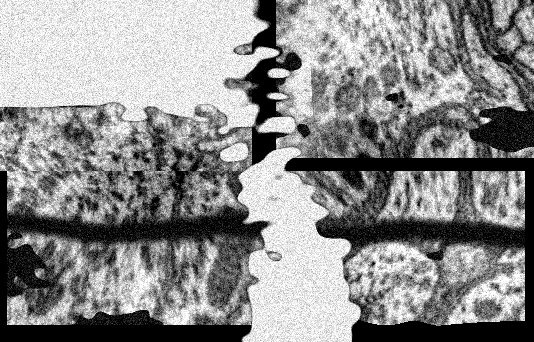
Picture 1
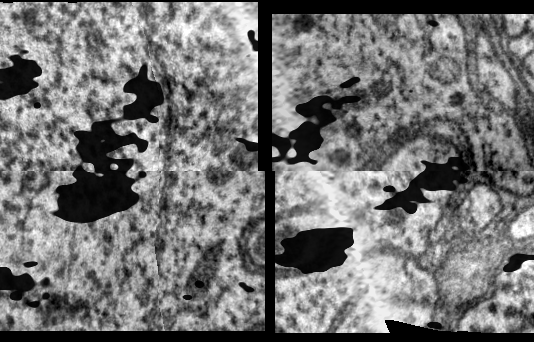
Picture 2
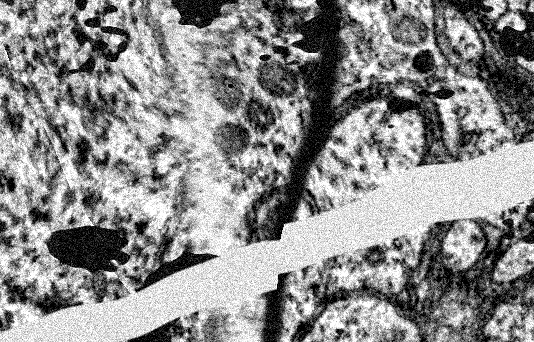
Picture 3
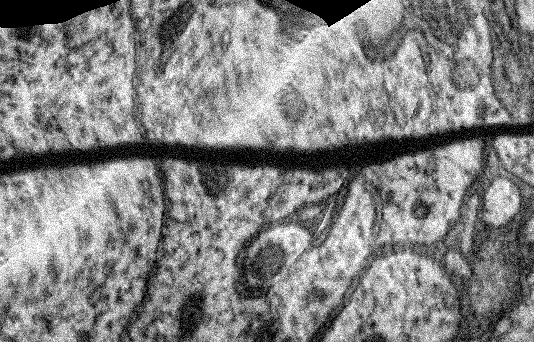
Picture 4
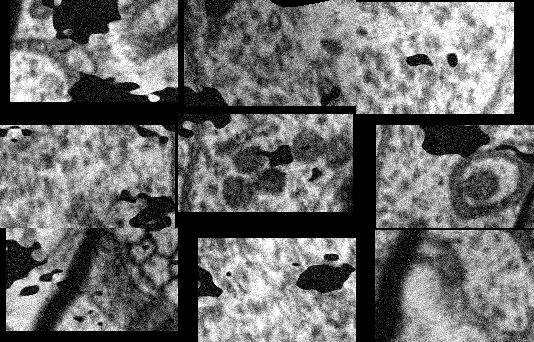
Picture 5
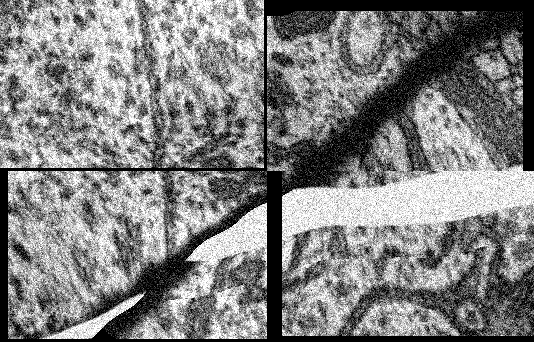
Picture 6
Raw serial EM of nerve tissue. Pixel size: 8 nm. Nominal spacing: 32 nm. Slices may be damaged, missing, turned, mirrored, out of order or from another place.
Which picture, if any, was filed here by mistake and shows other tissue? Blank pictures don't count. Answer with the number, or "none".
none

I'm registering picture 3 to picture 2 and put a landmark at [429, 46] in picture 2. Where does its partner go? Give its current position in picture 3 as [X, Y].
[391, 2]

